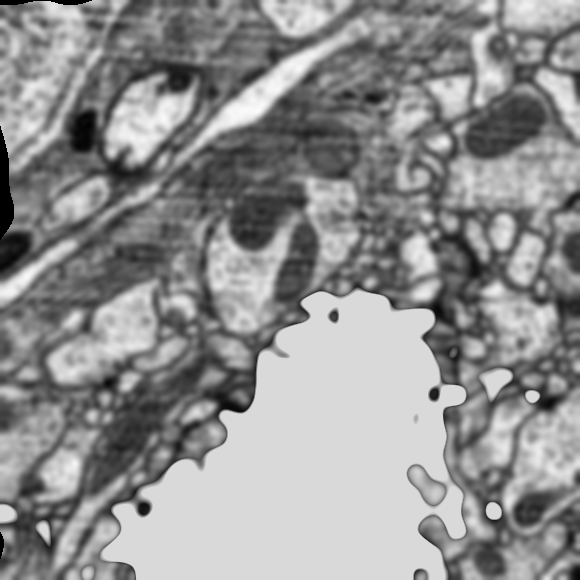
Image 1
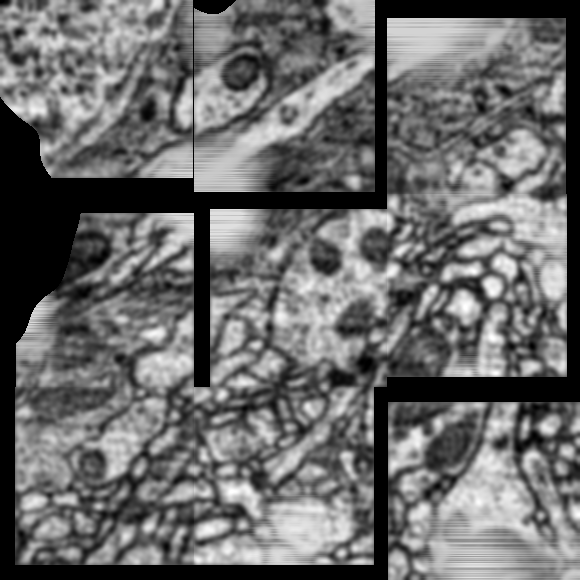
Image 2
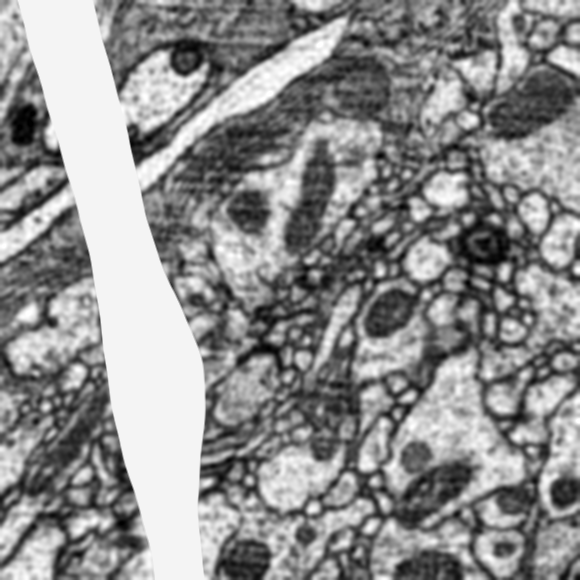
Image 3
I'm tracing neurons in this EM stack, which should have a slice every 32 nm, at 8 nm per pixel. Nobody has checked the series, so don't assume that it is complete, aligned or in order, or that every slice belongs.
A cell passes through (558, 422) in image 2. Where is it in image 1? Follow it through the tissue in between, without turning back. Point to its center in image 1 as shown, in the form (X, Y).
(473, 348)

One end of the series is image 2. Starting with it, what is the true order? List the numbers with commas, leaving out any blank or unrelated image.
2, 3, 1

